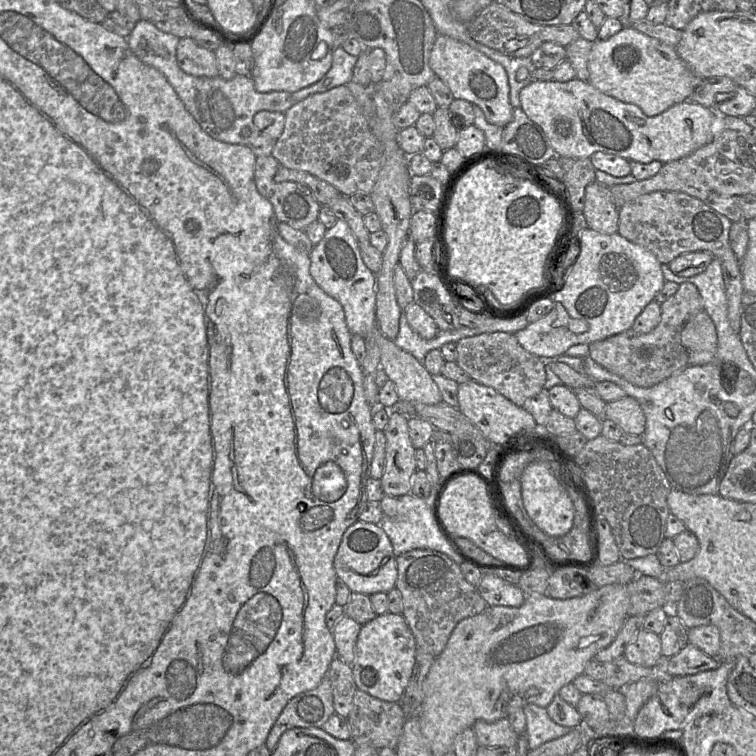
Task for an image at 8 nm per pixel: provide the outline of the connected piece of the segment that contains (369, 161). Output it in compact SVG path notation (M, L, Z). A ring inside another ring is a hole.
M346 85L314 93L285 112L282 134L275 141L272 156L289 169L308 172L335 187L341 195L370 194L381 167L381 144L372 134L361 108Z

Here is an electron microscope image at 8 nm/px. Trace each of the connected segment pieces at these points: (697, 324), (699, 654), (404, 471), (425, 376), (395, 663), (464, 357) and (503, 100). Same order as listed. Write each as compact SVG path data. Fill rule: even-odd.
M705 310L692 316L683 326L681 342L688 354L691 366L710 363L716 356L717 332Z
M687 643L677 654L665 659L665 672L669 676L694 675L715 669L719 666L717 658L706 655L696 646Z
M390 410L383 432L386 438L385 468L380 481L384 495L400 497L409 494L417 468L416 449L408 432L408 417L397 410Z
M382 333L380 368L394 383L400 401L425 405L442 401L437 385L423 364Z
M387 612L362 625L351 663L357 689L387 702L400 702L415 663L417 645L402 614Z
M497 331L469 336L456 342L457 360L472 380L494 388L517 406L523 406L528 398L538 394L546 381L545 365L525 350L513 333Z
M438 34L429 56L429 66L451 90L454 99L463 99L478 106L486 120L505 127L512 119L508 76L505 69L485 54L445 35Z

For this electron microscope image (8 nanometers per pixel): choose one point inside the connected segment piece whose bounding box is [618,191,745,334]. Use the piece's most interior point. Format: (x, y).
(667, 223)

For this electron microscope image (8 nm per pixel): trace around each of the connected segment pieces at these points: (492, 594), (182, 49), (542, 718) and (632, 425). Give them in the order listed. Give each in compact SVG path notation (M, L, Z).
M484 574L477 589L488 606L519 607L527 596L518 585L492 574Z
M191 37L180 38L176 58L179 67L189 75L197 77L219 76L215 51L200 46Z
M535 704L523 707L526 717L527 745L534 750L541 744L557 739L569 733L573 728L555 723L547 713L546 708Z
M631 396L608 402L605 418L621 427L624 433L642 436L645 431L646 418L639 402Z

